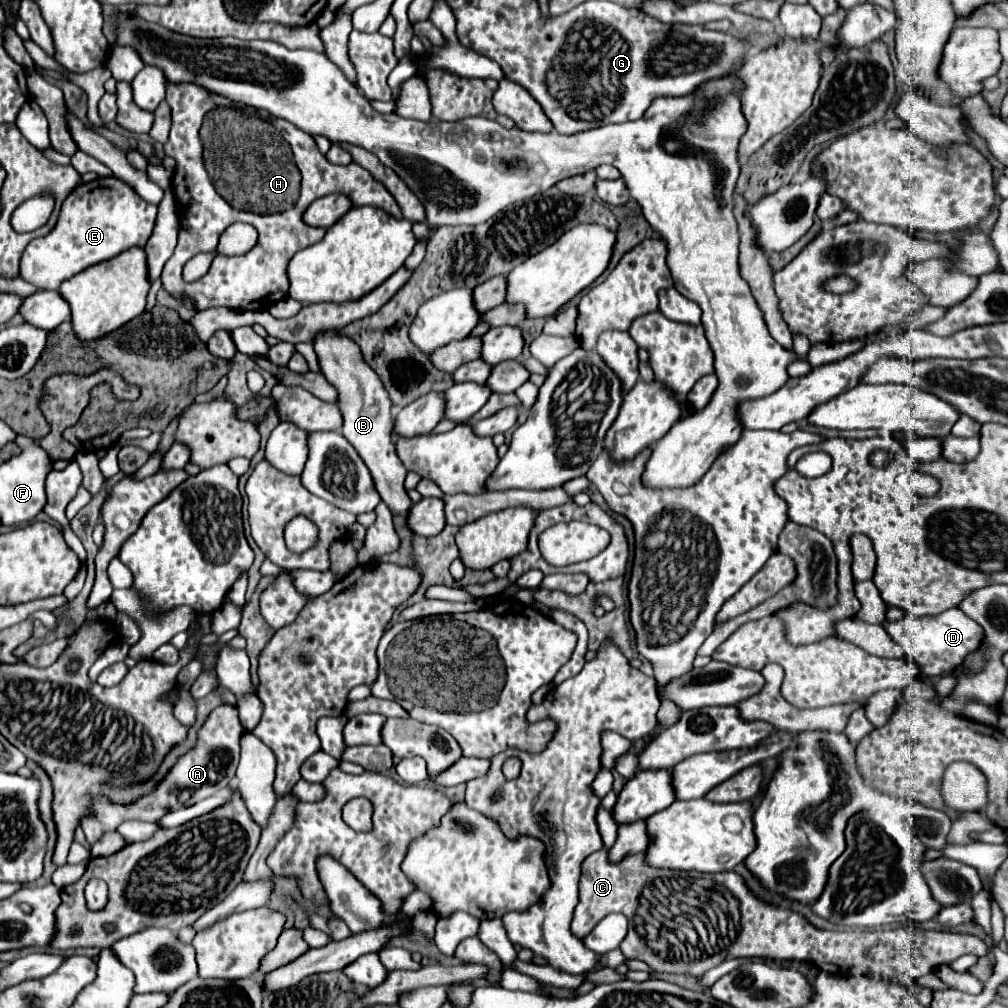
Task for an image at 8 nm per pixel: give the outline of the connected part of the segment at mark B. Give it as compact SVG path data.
M323 331L313 339L313 349L319 357L321 373L333 383L339 391L339 409L343 413L343 437L359 451L359 457L365 461L367 469L371 471L375 489L379 491L383 503L389 507L393 515L407 517L411 509L411 499L403 487L407 469L399 461L395 453L395 445L391 439L393 431L393 417L391 417L391 401L381 387L381 379L375 371L361 359L361 349L349 337L337 331Z

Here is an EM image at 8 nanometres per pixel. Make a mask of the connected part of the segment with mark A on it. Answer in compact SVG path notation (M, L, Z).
M221 705L217 707L205 725L199 731L197 747L183 755L177 765L171 769L171 773L165 777L165 781L147 797L137 801L135 805L121 807L113 805L109 801L101 801L95 805L97 817L85 817L81 821L81 827L87 835L87 841L93 845L103 831L117 829L121 821L125 819L145 819L145 821L159 821L165 813L177 811L183 807L191 807L197 801L203 801L211 795L215 795L219 789L227 787L231 777L235 777L235 769L239 763L239 739L245 733L245 727L239 721L239 711L235 705Z

